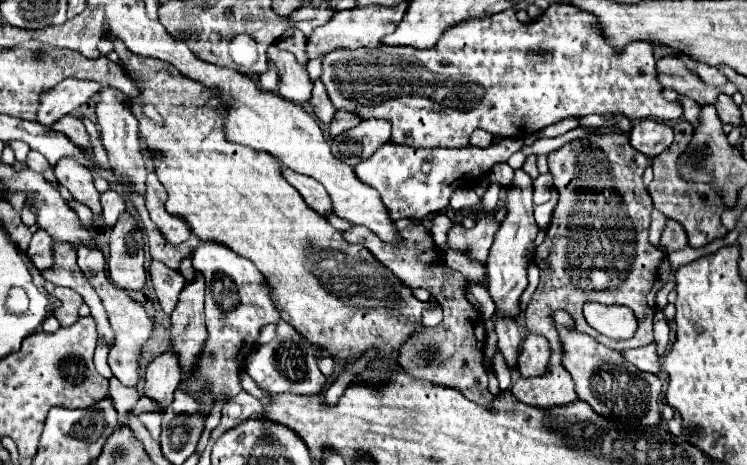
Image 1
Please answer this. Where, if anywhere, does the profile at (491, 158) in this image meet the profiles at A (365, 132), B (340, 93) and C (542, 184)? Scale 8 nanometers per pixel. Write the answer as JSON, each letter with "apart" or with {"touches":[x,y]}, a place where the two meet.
{"A":{"touches":[375,151]},"B":{"touches":[427,148]},"C":"apart"}

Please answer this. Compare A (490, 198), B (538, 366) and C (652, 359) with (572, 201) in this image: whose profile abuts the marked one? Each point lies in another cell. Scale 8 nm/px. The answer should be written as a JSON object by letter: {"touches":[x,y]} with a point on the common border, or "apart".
{"A":"apart","B":{"touches":[549,355]},"C":{"touches":[637,347]}}

